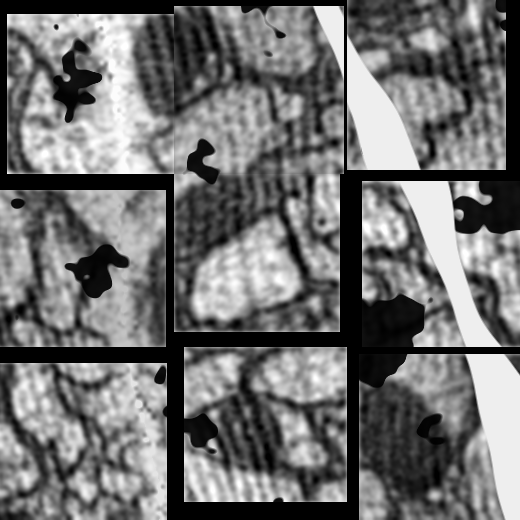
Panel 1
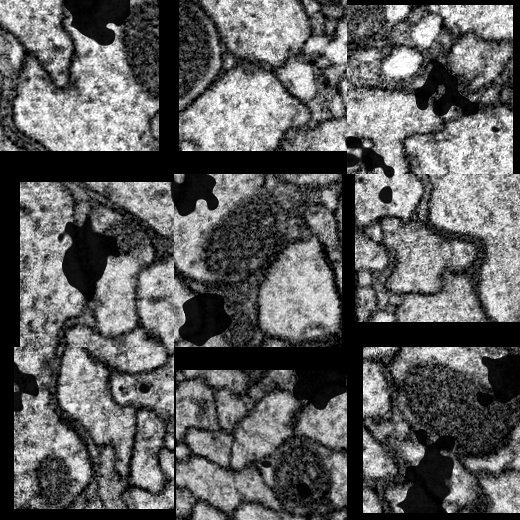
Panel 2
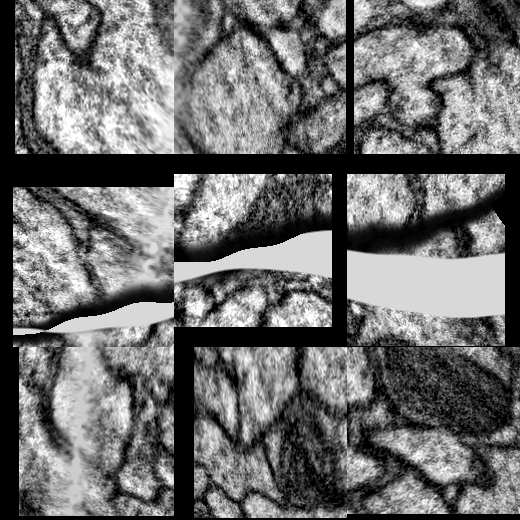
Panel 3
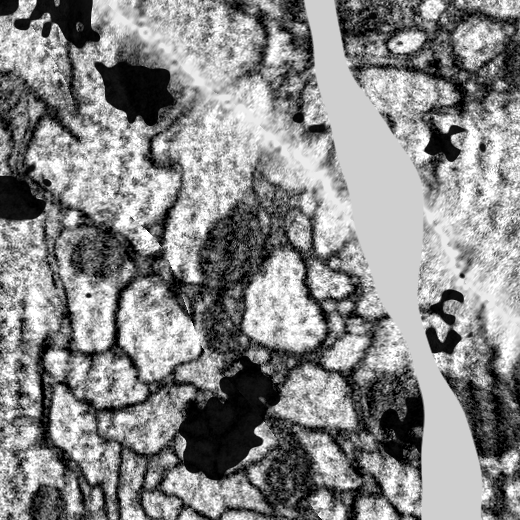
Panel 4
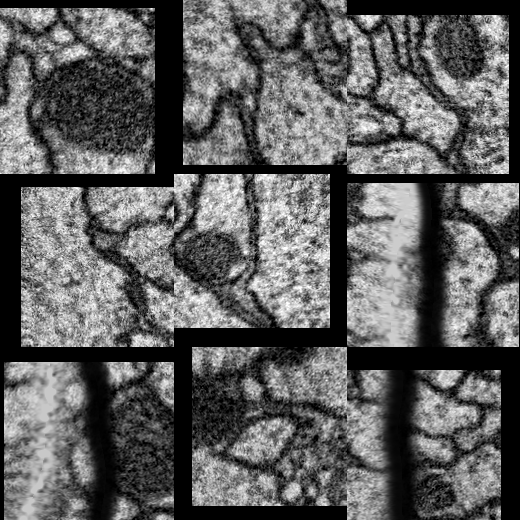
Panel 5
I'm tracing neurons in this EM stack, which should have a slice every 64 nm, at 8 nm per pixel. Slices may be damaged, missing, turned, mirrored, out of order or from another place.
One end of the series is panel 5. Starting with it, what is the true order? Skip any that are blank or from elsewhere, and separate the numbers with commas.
5, 4, 2, 3, 1

